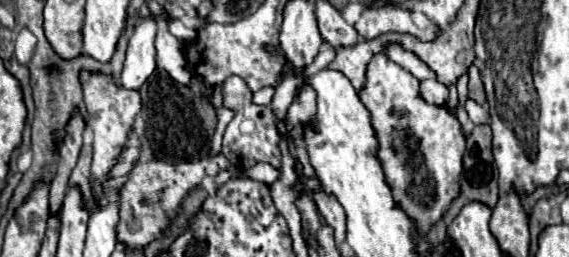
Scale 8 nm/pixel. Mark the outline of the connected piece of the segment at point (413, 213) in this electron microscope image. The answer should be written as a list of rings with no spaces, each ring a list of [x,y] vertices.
[[[376,55],[370,61],[360,97],[372,115],[380,141],[380,161],[384,161],[384,173],[396,201],[408,209],[410,217],[416,217],[420,233],[428,231],[460,191],[466,137],[458,119],[446,107],[426,105],[420,99],[418,79],[386,55]]]

